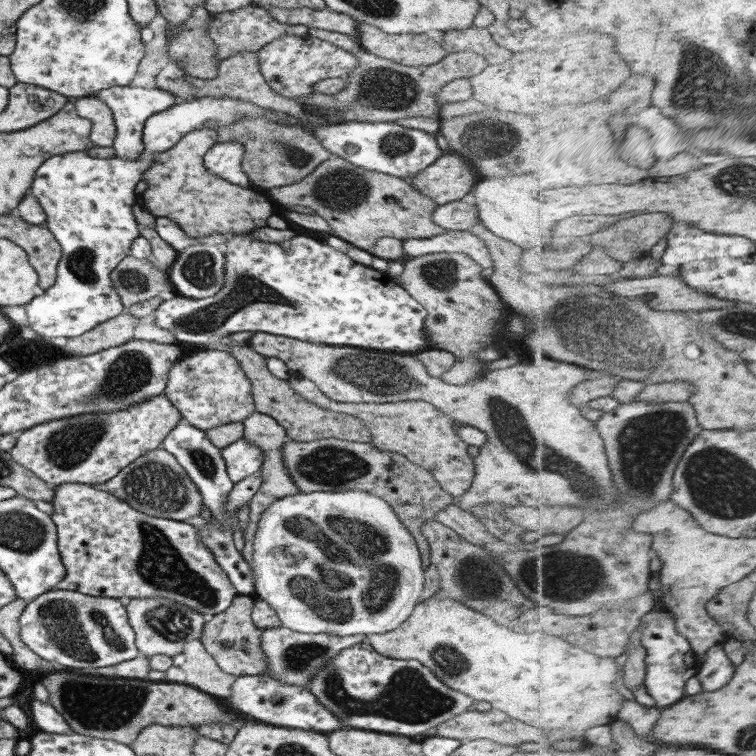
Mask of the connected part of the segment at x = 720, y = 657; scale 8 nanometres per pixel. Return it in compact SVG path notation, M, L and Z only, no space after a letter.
M723 644L713 646L705 655L707 664L699 672L699 678L703 682L703 690L713 692L731 682L731 678L735 674L735 666L731 664L731 660L725 654Z

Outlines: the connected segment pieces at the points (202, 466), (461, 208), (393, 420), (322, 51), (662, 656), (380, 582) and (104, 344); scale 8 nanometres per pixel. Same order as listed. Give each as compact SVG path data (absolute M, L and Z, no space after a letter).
M181 419L163 438L159 447L172 454L179 466L184 468L189 480L199 490L203 505L210 510L211 517L218 520L221 525L229 524L229 522L224 521L225 499L227 499L227 493L234 483L229 480L229 476L225 472L225 462L221 458L220 449L209 442L204 431L191 426L185 419Z
M454 200L437 205L431 216L431 220L445 231L466 231L477 221L478 210L474 205Z
M291 375L288 384L298 396L307 402L327 408L331 412L349 414L359 418L365 428L371 432L371 443L379 450L387 450L403 455L409 462L424 468L432 474L441 490L454 499L462 495L471 484L474 476L474 464L467 454L468 445L457 435L459 422L437 410L431 403L418 400L406 400L388 403L346 403L329 400L319 388L305 378Z
M309 34L302 37L281 36L263 45L256 54L264 81L275 93L292 99L311 95L313 83L317 81L341 77L357 67L357 58L351 51L341 50Z
M667 610L650 611L639 623L641 644L646 648L644 667L646 688L659 706L673 706L685 696L687 680L699 672L699 658L689 639L679 633L673 613Z
M360 490L343 492L315 491L310 493L297 491L295 494L275 499L275 502L272 502L265 508L257 522L252 542L250 570L254 578L254 592L257 598L265 600L271 609L275 611L283 627L305 634L325 633L335 636L363 634L363 636L367 637L369 634L389 632L397 628L409 617L411 611L418 603L418 598L423 594L424 570L421 566L419 550L417 550L413 536L409 534L409 531L397 519L397 516L385 500Z
M124 311L78 337L67 339L64 352L67 356L82 357L109 347L121 346L131 340L137 321L138 318Z

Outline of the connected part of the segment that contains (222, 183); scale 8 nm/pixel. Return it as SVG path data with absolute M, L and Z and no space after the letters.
M210 128L188 132L171 148L155 154L151 166L147 166L147 170L141 174L141 178L145 181L147 187L138 196L139 203L156 218L167 218L167 220L175 222L183 230L183 235L187 239L205 239L219 234L246 235L251 230L265 227L267 218L271 216L271 202L263 195L247 189L247 187L231 184L231 182L227 182L227 180L223 180L215 174L209 174L203 168L203 155L215 143L215 137L217 137L216 130Z

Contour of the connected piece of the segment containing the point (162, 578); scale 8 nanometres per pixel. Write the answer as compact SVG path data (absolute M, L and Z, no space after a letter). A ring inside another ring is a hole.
M65 482L53 487L50 520L56 528L57 550L65 576L52 590L73 590L87 596L116 598L167 598L195 610L197 614L219 614L230 604L236 590L227 574L213 560L213 554L203 546L195 526L188 522L152 518L133 510L127 502L109 492L79 482Z

